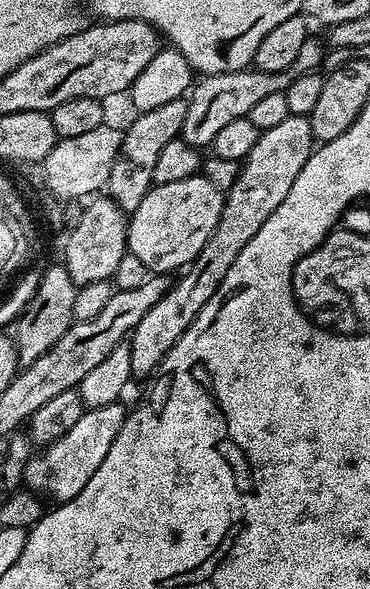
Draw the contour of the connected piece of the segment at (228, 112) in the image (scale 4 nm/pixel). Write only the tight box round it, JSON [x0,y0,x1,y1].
[180,37,323,148]

